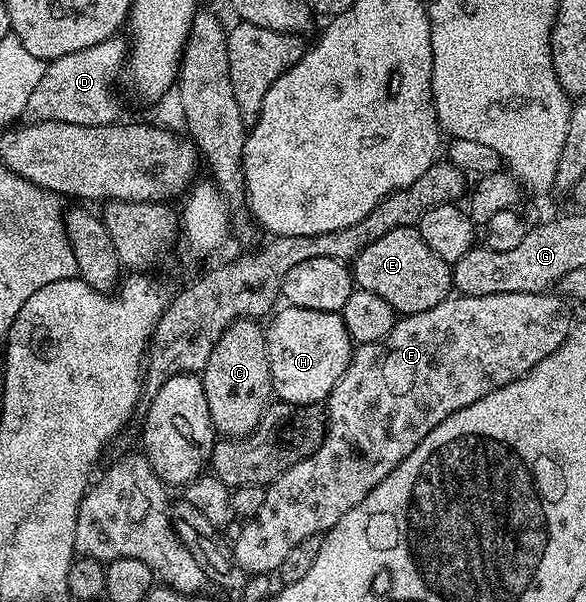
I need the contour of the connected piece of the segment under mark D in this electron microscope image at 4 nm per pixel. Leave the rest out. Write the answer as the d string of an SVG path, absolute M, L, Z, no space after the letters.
M122 37L106 38L101 44L69 52L47 62L41 84L29 96L26 117L40 122L64 122L86 126L114 126L120 121L119 98L115 95L115 77L120 77L129 57L129 46Z

